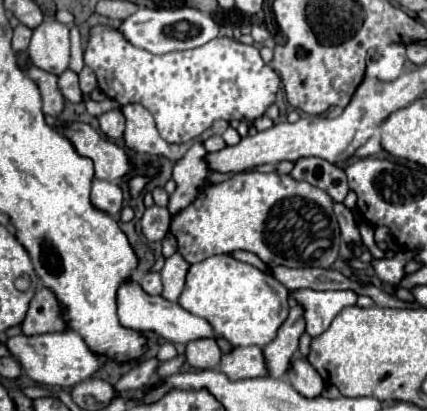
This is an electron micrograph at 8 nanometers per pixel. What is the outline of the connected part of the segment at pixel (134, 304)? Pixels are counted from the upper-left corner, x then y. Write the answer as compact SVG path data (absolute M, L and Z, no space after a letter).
M127 282L119 288L117 292L117 316L119 316L119 322L125 326L125 328L131 328L131 330L139 330L139 332L155 332L159 334L161 338L177 344L187 344L187 342L193 342L193 340L199 340L199 338L213 338L217 340L219 348L223 354L229 354L233 350L233 346L223 338L223 336L217 336L215 330L211 328L211 324L199 316L191 316L191 312L187 312L185 308L181 308L177 302L169 302L165 300L163 296L149 296L143 292L143 288L137 284L137 282Z

